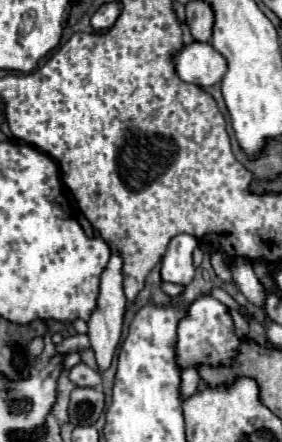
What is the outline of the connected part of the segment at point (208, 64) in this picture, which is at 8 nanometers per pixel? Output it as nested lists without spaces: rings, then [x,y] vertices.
[[[192,40],[190,44],[184,44],[172,54],[172,62],[184,82],[198,84],[202,88],[218,84],[226,74],[226,60],[210,42]]]

